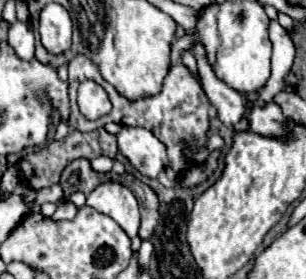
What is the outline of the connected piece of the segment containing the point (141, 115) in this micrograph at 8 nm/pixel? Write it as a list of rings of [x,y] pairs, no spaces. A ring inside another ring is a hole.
[[[77,54],[71,62],[69,62],[69,98],[71,98],[71,116],[69,116],[69,128],[71,130],[79,130],[81,132],[90,132],[104,127],[111,122],[117,122],[121,126],[141,126],[151,130],[165,146],[167,146],[167,156],[169,156],[169,166],[175,172],[183,172],[191,166],[199,166],[203,168],[205,164],[195,164],[191,156],[185,154],[185,148],[189,150],[201,150],[207,144],[207,132],[209,132],[209,100],[201,88],[201,84],[191,76],[191,72],[179,64],[179,66],[171,66],[165,82],[163,82],[163,90],[161,94],[157,94],[155,98],[147,98],[147,100],[139,100],[139,102],[127,102],[123,96],[119,96],[119,92],[103,82],[99,68],[83,58],[81,54]],[[83,80],[93,80],[99,86],[103,86],[103,90],[109,94],[109,100],[113,104],[113,110],[97,120],[87,120],[80,112],[77,104],[77,90]]]

